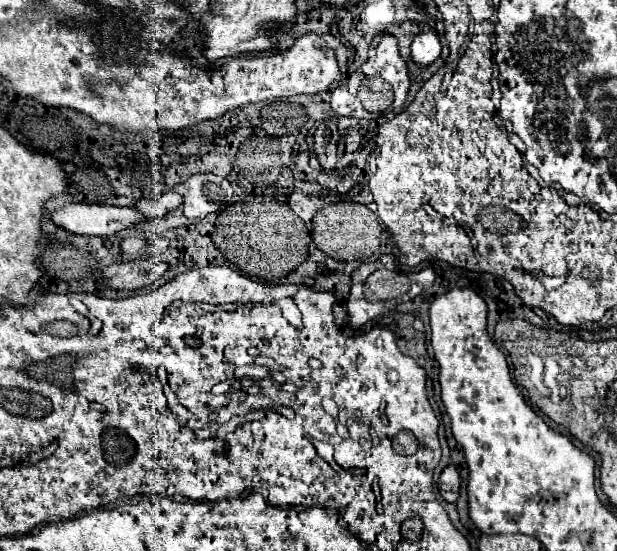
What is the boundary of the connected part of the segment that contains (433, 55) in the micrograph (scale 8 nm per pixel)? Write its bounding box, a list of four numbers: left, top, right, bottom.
[412,29,440,67]

